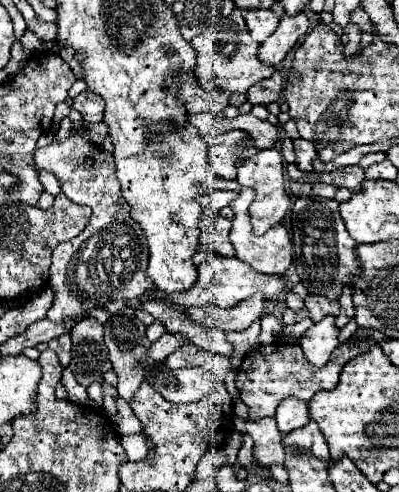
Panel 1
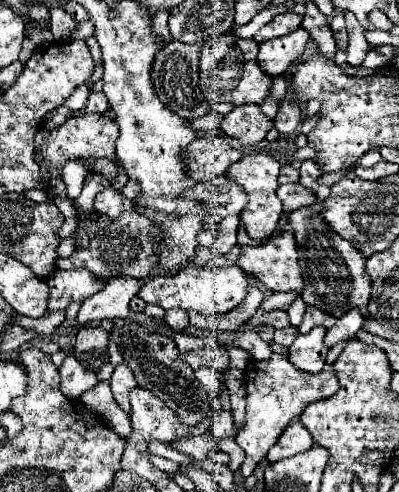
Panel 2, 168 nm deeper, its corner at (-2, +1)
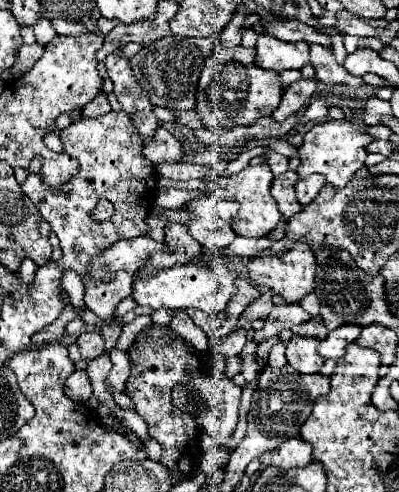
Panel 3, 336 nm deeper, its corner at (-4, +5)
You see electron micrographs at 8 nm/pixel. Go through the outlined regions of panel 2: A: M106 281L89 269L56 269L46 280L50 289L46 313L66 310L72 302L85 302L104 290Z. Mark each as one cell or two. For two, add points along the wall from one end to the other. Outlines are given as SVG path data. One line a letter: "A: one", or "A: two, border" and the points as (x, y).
A: one

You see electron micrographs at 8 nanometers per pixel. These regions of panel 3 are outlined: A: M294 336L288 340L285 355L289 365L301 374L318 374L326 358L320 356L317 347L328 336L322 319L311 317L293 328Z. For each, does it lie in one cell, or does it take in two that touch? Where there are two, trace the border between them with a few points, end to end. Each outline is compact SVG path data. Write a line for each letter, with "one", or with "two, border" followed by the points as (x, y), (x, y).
A: two, border (294, 335), (315, 336), (320, 340)

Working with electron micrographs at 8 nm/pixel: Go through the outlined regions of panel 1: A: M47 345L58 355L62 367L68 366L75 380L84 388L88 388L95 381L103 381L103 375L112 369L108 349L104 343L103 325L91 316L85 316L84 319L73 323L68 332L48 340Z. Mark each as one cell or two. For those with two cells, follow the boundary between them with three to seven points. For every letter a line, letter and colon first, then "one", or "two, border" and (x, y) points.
A: two, border (69, 331), (71, 346), (68, 365)

